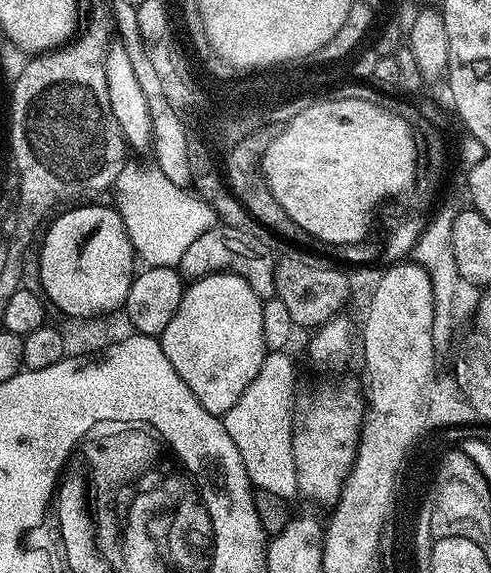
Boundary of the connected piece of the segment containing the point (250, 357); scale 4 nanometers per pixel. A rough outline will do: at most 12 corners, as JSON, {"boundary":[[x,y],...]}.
{"boundary":[[238,274],[191,281],[160,336],[219,416],[256,380],[262,303]]}

